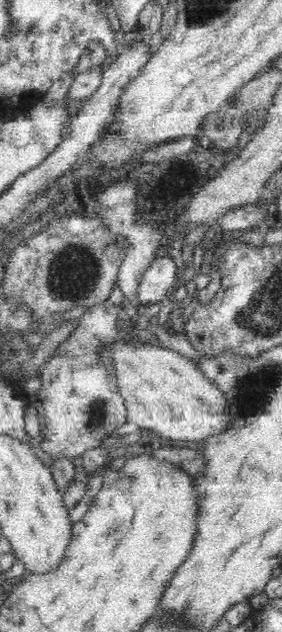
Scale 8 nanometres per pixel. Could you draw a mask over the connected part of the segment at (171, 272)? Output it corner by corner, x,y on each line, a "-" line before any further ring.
171,256
153,258
147,266
139,288
139,299
143,304
158,303
170,295
170,288
174,285
179,274
179,263

